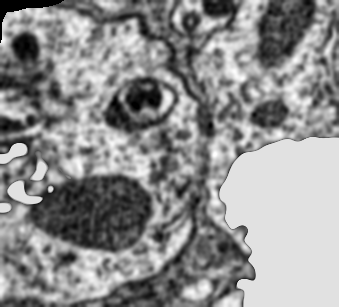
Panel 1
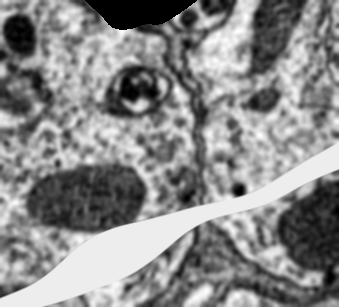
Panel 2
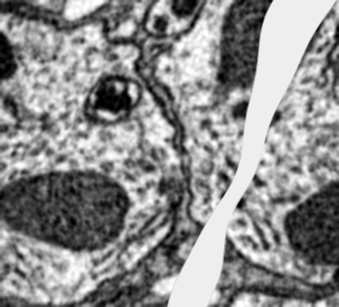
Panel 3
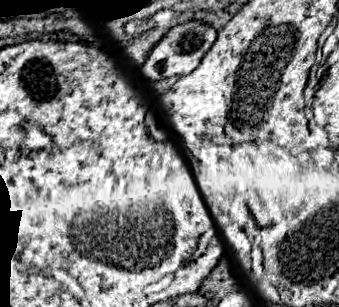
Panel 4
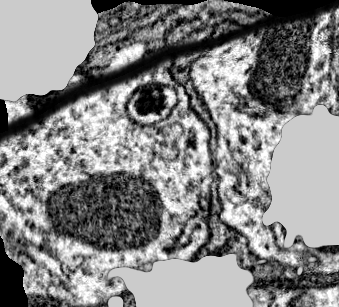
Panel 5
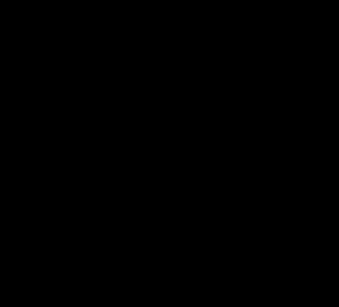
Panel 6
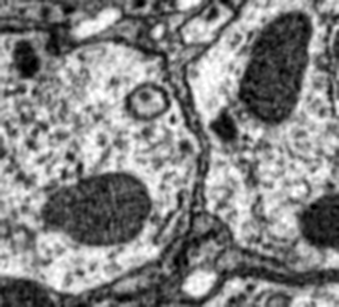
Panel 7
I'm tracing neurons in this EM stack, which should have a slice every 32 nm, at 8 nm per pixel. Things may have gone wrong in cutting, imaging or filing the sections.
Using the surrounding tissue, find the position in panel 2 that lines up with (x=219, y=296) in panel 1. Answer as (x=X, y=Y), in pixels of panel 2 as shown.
(x=220, y=299)

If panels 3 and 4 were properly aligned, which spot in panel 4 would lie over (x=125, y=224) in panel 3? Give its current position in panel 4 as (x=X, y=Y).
(x=177, y=245)

